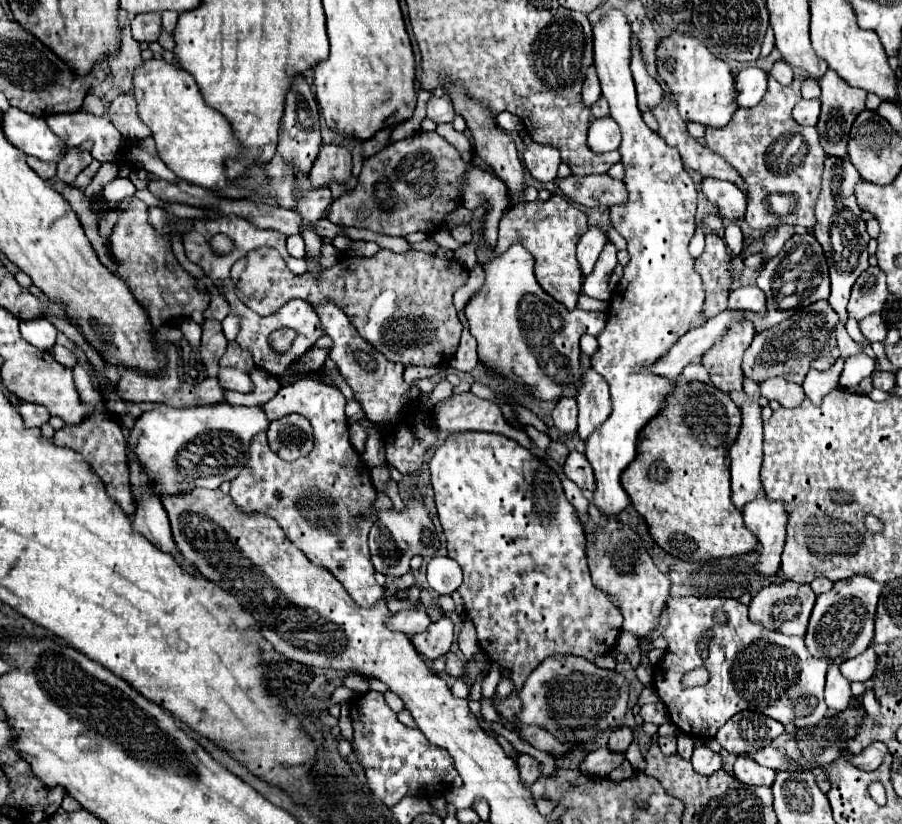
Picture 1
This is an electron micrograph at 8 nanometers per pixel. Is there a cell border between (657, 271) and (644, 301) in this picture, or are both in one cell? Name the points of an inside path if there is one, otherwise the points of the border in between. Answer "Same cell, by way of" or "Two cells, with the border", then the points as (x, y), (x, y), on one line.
Same cell, by way of (651, 286)

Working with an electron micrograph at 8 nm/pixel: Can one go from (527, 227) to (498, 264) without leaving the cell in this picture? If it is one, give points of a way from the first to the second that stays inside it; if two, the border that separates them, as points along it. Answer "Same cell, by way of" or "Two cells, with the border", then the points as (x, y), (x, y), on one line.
Two cells, with the border (494, 250), (497, 253), (504, 253), (513, 243), (521, 243), (535, 258), (535, 277), (537, 278), (537, 283), (553, 299), (560, 301), (566, 307)

